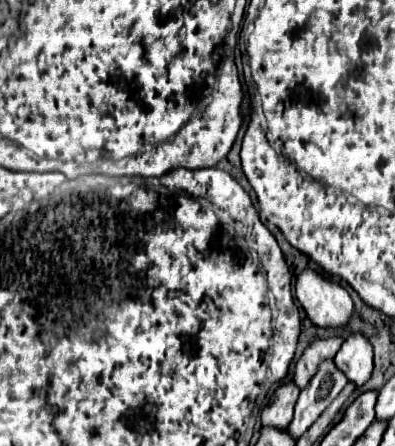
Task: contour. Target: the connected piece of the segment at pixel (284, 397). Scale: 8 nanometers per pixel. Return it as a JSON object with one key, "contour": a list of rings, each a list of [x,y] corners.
{"contour":[[[294,382],[280,384],[272,394],[270,402],[266,404],[266,408],[262,410],[262,424],[286,428],[292,422],[292,412],[294,412],[298,392],[300,388]]]}

